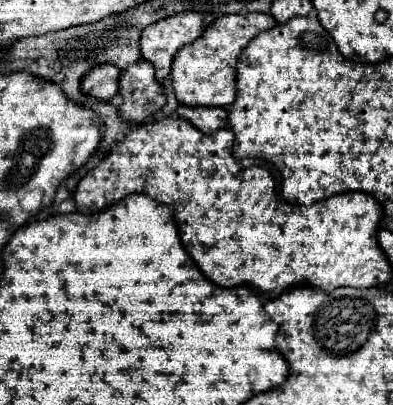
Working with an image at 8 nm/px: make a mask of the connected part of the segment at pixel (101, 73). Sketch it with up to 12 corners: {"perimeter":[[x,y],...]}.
{"perimeter":[[95,66],[81,80],[81,90],[109,102],[119,90],[121,70]]}

